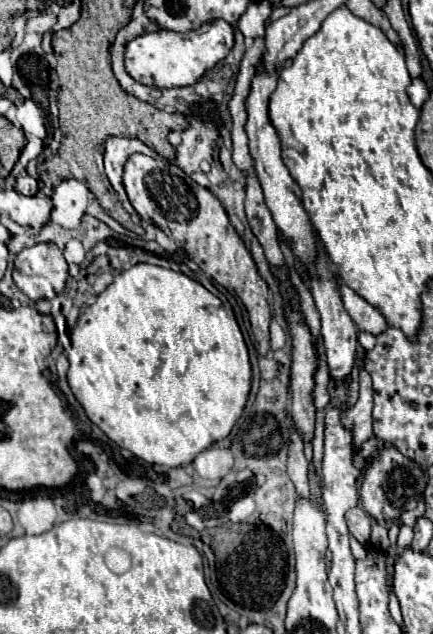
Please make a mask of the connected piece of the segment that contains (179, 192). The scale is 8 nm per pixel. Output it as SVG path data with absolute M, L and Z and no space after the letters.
M145 154L129 156L123 172L123 184L141 220L153 222L157 228L161 228L173 242L177 242L177 246L181 246L189 254L189 258L207 276L211 276L214 282L219 282L227 290L233 290L243 300L249 312L251 330L257 340L257 352L261 356L267 356L271 320L271 308L267 302L269 290L265 280L257 272L247 244L229 222L221 202L169 160L149 158Z

